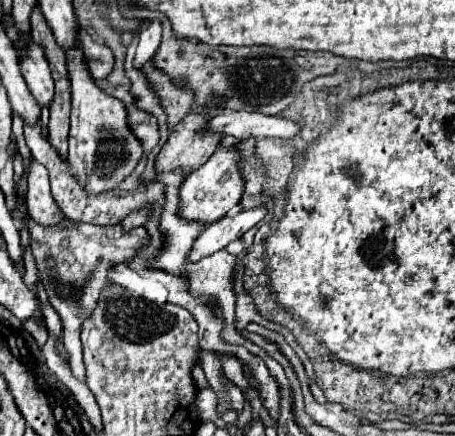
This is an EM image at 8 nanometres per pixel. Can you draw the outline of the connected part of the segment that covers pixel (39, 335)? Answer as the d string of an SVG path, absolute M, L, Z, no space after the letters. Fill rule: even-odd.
M27 319L23 327L32 335L38 345L42 348L48 339L48 330L45 325L40 325L35 319Z

